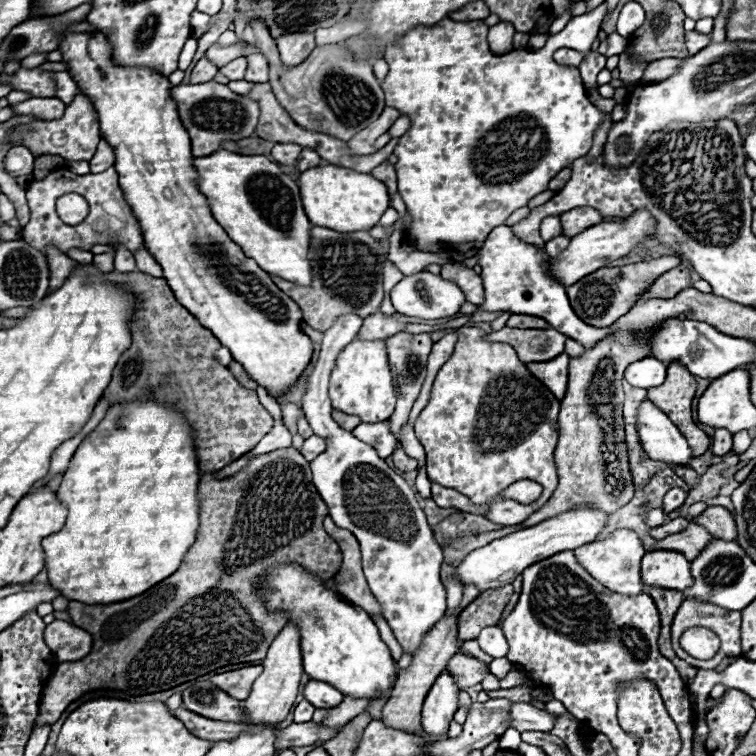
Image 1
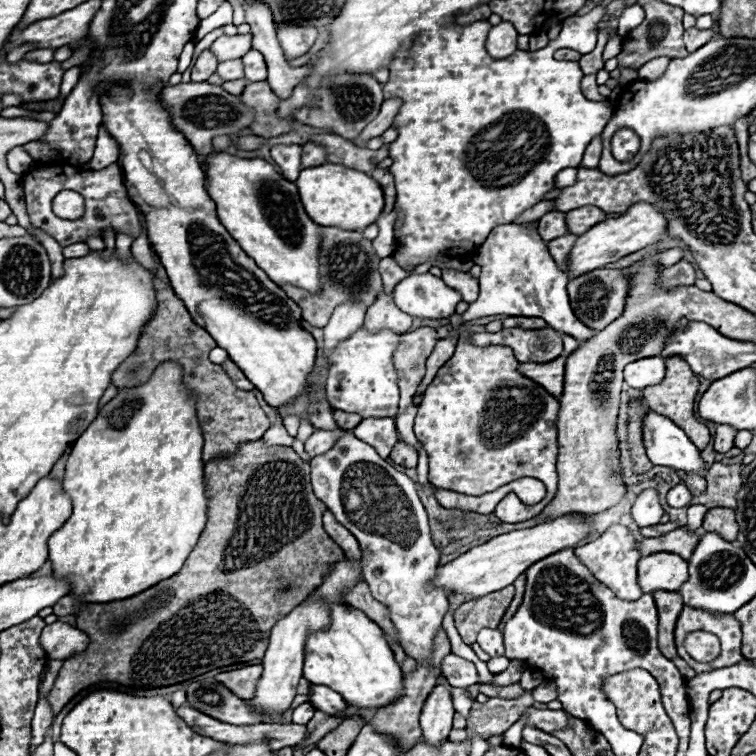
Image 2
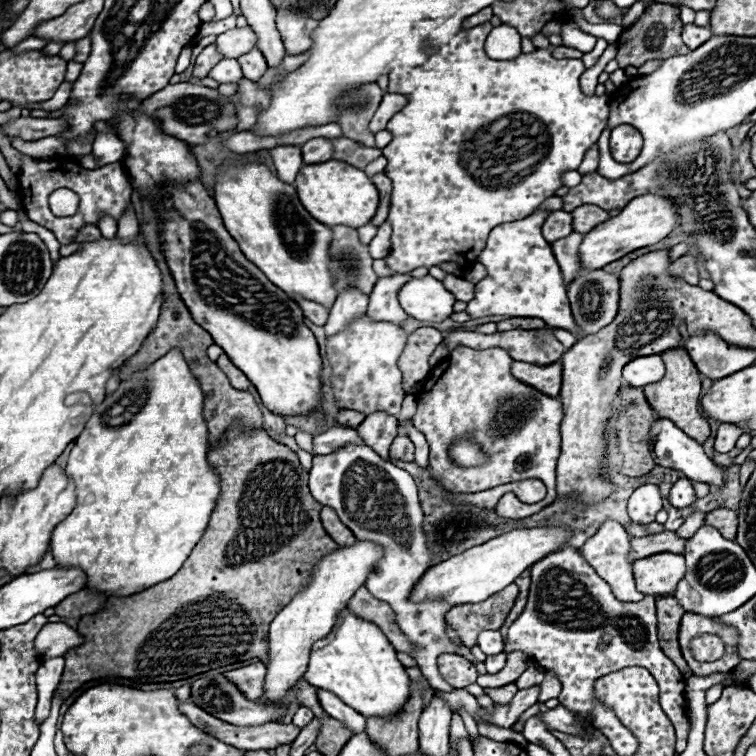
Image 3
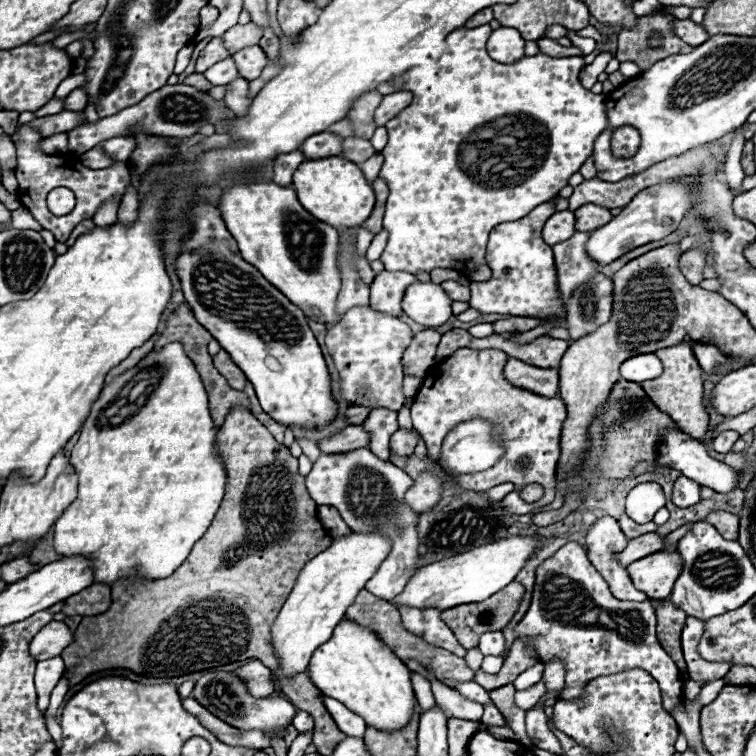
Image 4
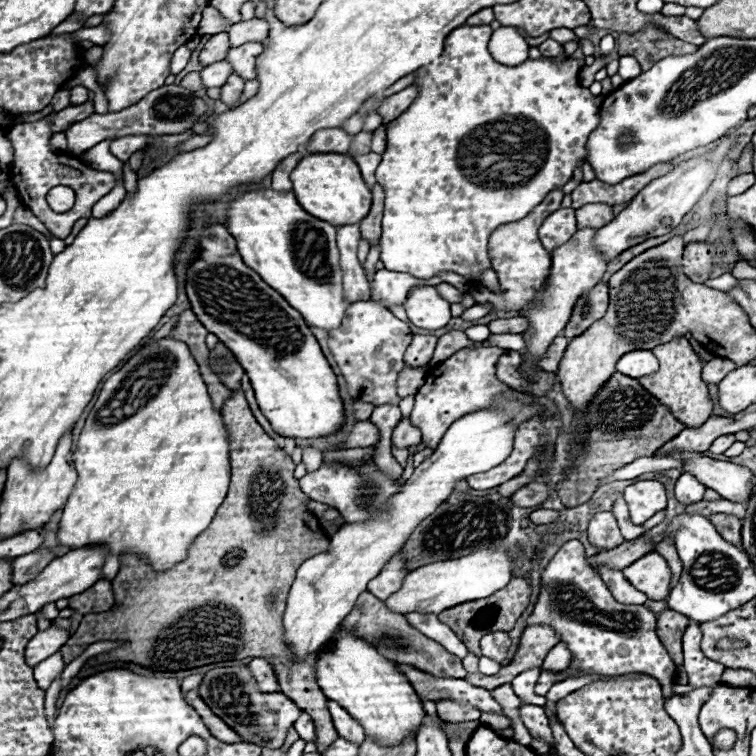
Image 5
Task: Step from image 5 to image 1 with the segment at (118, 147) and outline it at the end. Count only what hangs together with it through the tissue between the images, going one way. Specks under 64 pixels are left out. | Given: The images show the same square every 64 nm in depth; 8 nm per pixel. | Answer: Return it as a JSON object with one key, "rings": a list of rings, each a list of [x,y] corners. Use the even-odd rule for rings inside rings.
{"rings":[[[102,138],[100,144],[98,144],[98,150],[94,154],[94,158],[90,160],[90,172],[92,174],[98,174],[98,172],[104,172],[106,168],[110,168],[114,164],[116,156],[114,156],[114,148]]]}

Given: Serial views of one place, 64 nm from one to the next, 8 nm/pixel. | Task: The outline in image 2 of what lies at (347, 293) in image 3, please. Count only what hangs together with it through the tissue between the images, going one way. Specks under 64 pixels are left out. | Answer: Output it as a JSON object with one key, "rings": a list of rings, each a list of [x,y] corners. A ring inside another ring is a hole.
{"rings":[[[346,300],[346,304],[336,306],[330,322],[324,326],[324,356],[328,356],[328,350],[332,350],[338,340],[348,338],[364,324],[364,314],[366,308],[360,300]]]}

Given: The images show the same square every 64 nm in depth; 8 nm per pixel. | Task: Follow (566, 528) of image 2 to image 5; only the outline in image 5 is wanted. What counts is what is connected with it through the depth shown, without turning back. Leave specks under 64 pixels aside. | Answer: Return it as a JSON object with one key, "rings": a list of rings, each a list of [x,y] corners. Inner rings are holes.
{"rings":[[[480,550],[470,556],[426,564],[408,572],[406,578],[402,580],[400,590],[396,590],[384,602],[392,612],[400,612],[400,614],[408,614],[408,612],[440,614],[444,608],[452,608],[456,604],[464,604],[470,600],[480,600],[504,588],[512,576],[514,562],[516,562],[516,554],[512,552]]]}

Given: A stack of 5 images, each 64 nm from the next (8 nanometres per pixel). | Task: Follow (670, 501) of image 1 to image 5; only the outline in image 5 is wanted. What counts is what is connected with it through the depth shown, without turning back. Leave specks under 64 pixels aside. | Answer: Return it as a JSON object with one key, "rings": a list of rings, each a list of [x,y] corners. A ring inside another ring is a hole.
{"rings":[[[684,472],[678,482],[676,482],[676,500],[680,500],[682,504],[694,504],[700,502],[704,498],[706,486],[700,484],[692,474]]]}

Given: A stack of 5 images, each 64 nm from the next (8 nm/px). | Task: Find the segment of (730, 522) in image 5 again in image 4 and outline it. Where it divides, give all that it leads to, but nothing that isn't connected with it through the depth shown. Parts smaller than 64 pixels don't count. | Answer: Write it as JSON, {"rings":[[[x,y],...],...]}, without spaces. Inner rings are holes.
{"rings":[[[712,512],[708,514],[706,518],[712,526],[716,526],[716,530],[728,538],[728,540],[736,540],[738,536],[738,526],[740,526],[740,518],[736,514],[730,514],[730,512]]]}

